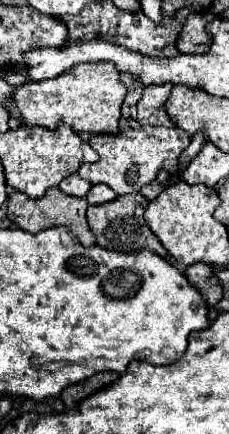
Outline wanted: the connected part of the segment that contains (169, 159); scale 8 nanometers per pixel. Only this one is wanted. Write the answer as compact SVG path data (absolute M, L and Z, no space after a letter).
M141 126L139 130L130 127L119 130L117 134L93 134L89 146L101 156L95 164L83 164L77 174L91 184L107 184L119 196L137 194L141 186L153 182L161 170L167 170L171 176L179 170L179 156L187 148L191 136L181 128L165 126Z

